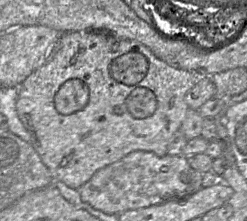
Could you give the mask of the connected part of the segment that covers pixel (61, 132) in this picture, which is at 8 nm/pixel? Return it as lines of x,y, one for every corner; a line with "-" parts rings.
94,31
66,32
60,35
45,64
18,86
16,110
53,180
79,189
98,170
133,151
168,154
168,145
189,110
185,96
197,80
193,72
169,65
138,41

